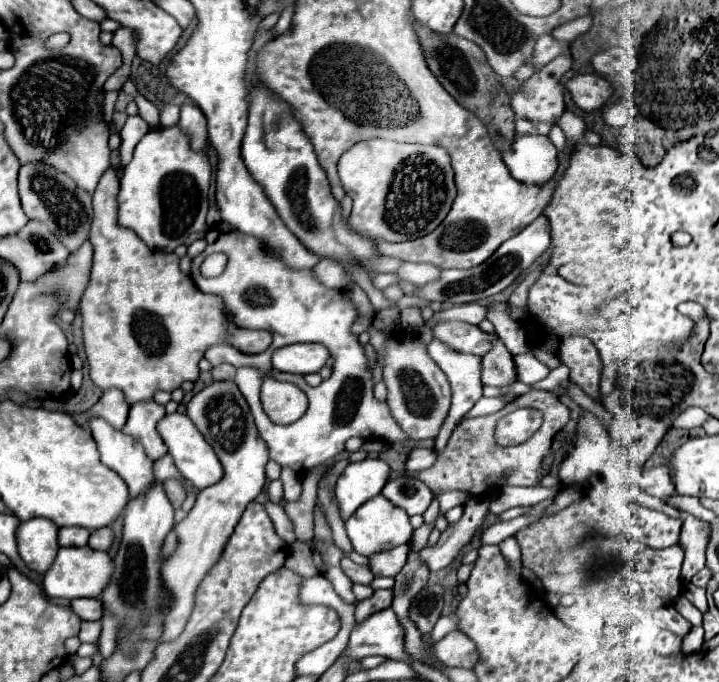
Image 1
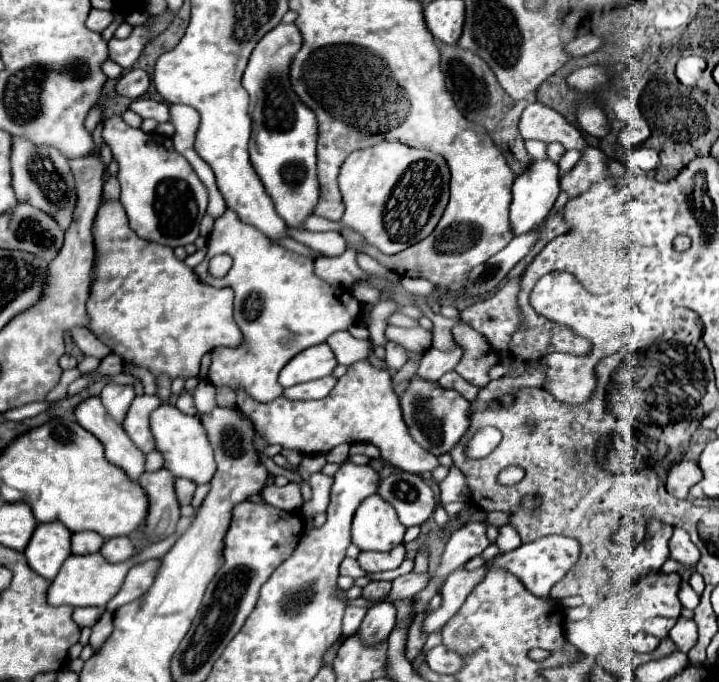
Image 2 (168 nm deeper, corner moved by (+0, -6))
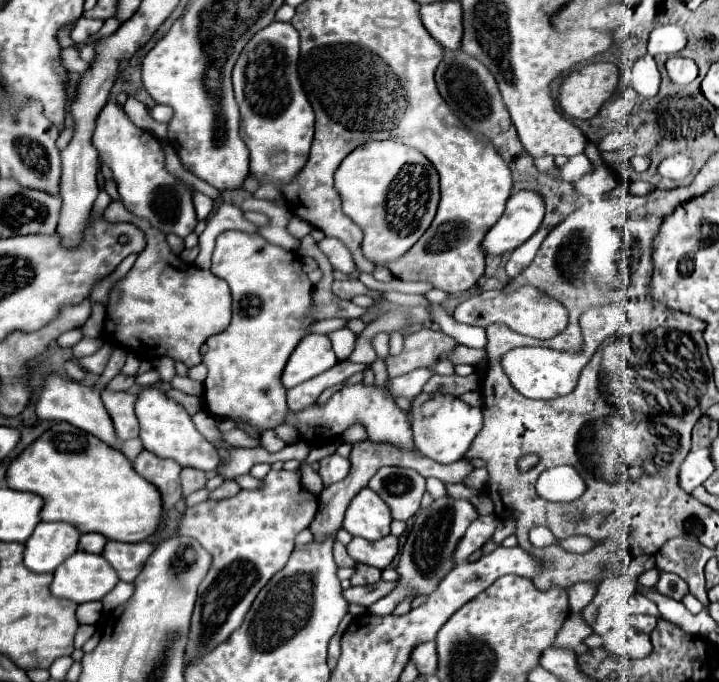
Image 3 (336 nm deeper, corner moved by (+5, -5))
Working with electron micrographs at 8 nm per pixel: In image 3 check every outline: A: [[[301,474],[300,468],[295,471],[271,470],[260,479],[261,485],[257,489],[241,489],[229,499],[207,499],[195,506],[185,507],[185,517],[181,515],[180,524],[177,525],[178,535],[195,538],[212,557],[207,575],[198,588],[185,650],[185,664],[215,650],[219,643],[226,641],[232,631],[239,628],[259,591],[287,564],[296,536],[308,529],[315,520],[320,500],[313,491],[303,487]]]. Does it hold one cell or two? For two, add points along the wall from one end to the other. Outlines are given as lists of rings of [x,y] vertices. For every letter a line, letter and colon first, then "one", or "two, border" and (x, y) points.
A: one

